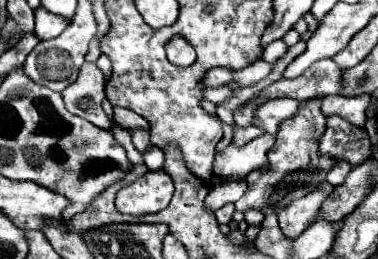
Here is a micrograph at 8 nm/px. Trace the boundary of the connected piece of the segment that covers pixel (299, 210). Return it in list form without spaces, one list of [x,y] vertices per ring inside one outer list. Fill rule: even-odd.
[[[321,182],[319,190],[291,202],[291,206],[285,206],[279,212],[279,226],[287,238],[297,238],[309,224],[311,218],[319,212],[319,206],[325,198],[329,198],[333,192],[333,186],[329,182]]]

